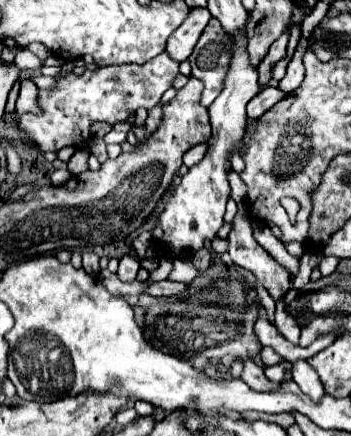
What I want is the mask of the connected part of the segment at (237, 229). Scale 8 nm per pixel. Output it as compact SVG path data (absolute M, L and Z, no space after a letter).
M241 205L235 219L233 229L227 237L229 241L229 255L237 267L243 267L251 271L263 287L269 291L269 295L275 301L283 301L285 293L289 291L289 271L281 267L253 237L249 219L247 219L247 207Z

